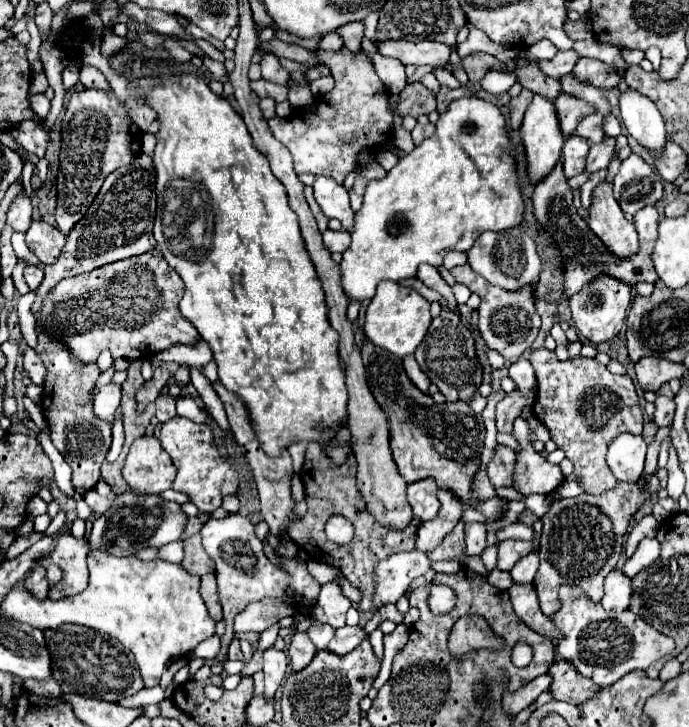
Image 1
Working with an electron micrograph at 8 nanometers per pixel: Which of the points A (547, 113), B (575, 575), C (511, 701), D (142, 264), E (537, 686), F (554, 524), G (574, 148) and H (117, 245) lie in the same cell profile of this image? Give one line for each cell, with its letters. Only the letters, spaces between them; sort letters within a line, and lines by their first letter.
A
B F
C E
D
G
H

